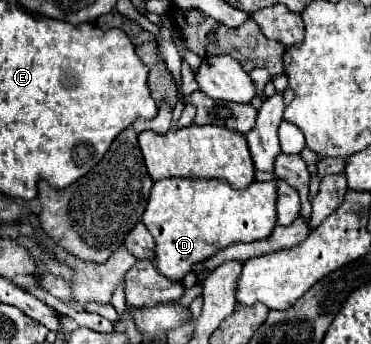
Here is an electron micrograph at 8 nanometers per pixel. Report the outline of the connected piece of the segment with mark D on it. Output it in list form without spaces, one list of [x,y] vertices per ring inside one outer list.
[[[165,179],[153,183],[147,209],[143,213],[143,225],[155,239],[155,265],[161,275],[171,281],[183,281],[183,277],[197,265],[211,259],[221,249],[235,243],[251,243],[269,237],[277,225],[275,215],[275,183],[257,183],[253,181],[245,191],[229,189],[225,181],[183,181],[183,179]]]

